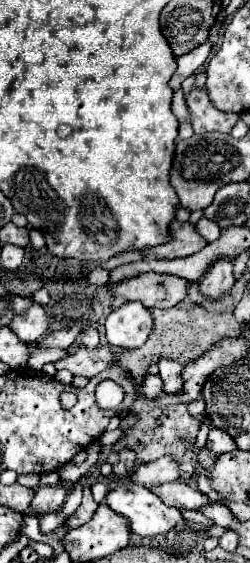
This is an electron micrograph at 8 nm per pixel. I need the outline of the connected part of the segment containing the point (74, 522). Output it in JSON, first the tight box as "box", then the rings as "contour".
{"box":[65,486,97,528],"contour":[[[83,486],[83,502],[81,506],[67,518],[65,522],[65,528],[79,528],[83,522],[87,522],[97,510],[97,502],[93,500],[93,494],[91,494],[91,488],[89,486]]]}

